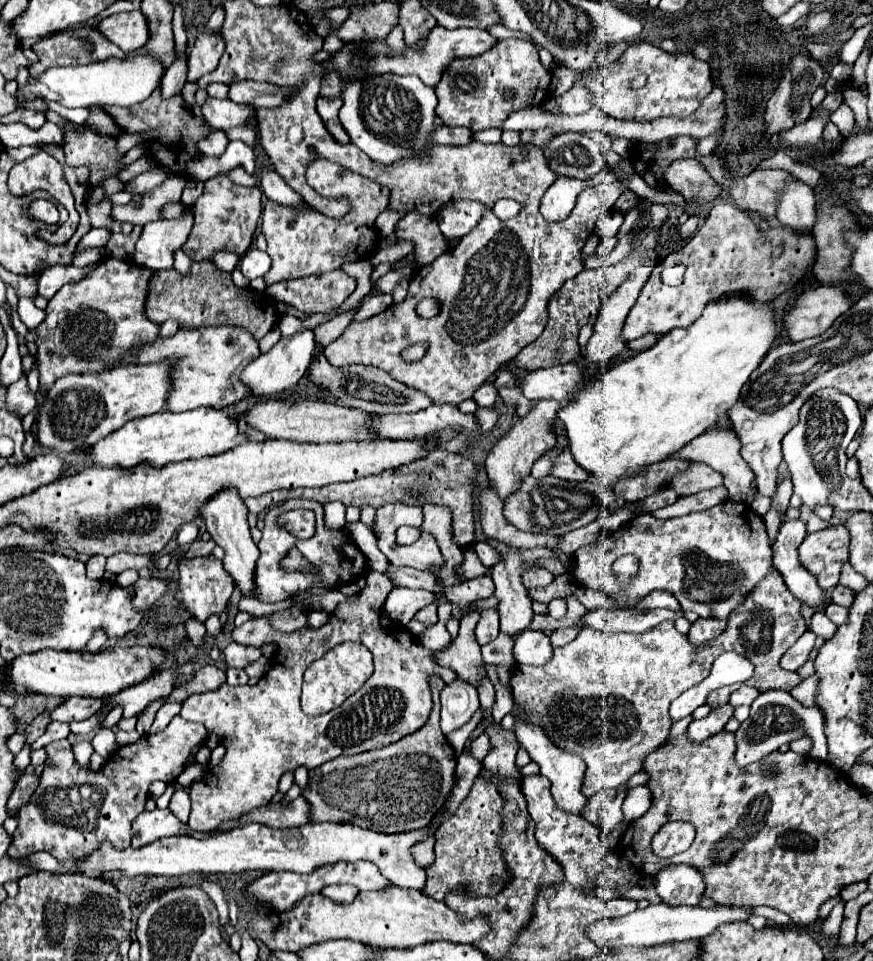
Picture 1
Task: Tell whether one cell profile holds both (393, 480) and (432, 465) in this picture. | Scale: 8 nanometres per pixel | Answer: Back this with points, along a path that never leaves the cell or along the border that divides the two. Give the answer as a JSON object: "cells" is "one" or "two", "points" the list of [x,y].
{"cells":"one","points":[[415,484]]}

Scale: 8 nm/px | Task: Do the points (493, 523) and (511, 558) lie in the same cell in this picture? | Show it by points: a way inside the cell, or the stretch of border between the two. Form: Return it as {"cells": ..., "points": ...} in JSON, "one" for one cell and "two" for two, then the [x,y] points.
{"cells":"two","points":[[486,539],[495,539],[498,540],[500,543],[505,543],[508,547],[513,548],[549,547]]}

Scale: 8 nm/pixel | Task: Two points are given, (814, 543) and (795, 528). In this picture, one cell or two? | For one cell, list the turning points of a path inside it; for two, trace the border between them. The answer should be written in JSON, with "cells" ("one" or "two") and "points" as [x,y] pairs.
{"cells":"two","points":[[807,534],[799,548],[800,561],[816,577],[819,586],[829,591]]}

